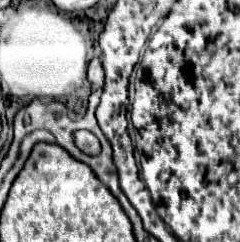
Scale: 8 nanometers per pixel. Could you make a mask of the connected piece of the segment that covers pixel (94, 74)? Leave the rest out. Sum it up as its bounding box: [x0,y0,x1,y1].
[88,58,104,88]

